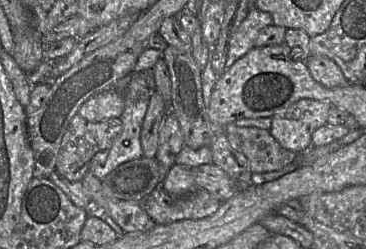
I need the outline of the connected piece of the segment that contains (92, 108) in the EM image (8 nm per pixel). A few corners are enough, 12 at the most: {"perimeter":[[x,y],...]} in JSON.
{"perimeter":[[114,89],[85,101],[78,114],[90,122],[119,118],[124,94]]}

